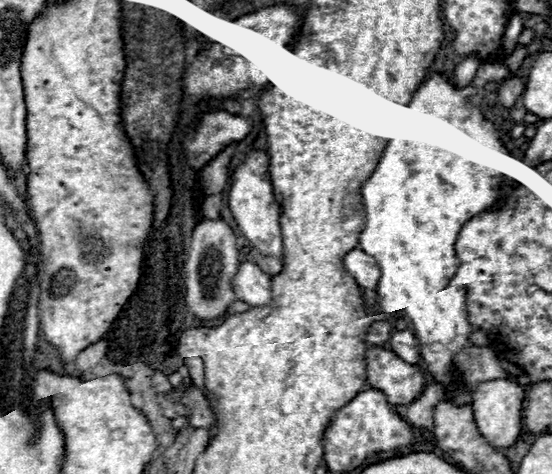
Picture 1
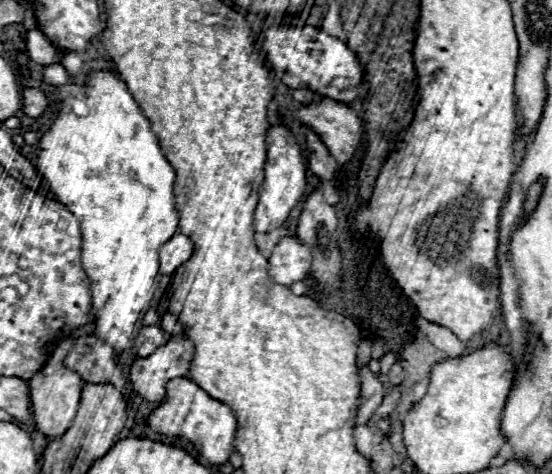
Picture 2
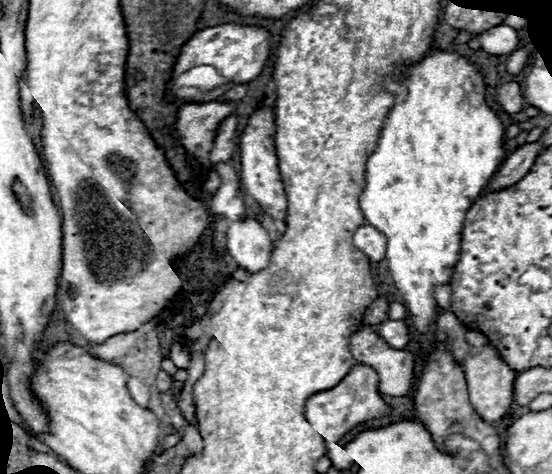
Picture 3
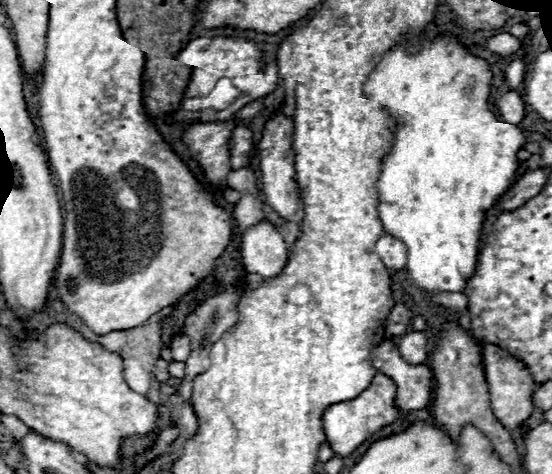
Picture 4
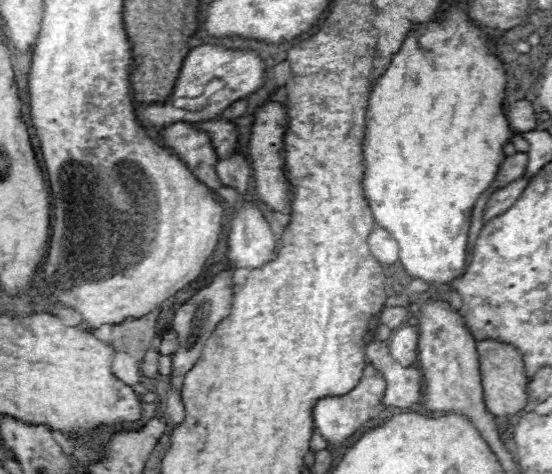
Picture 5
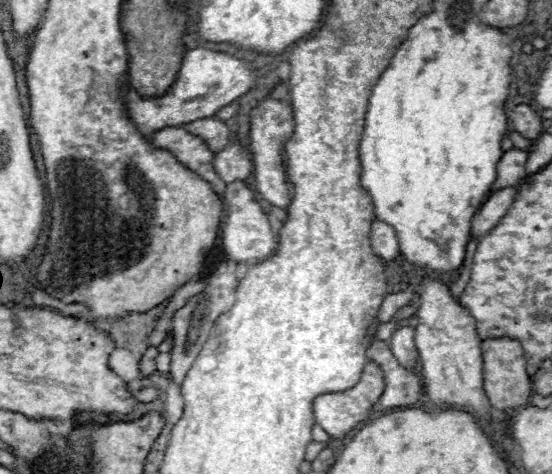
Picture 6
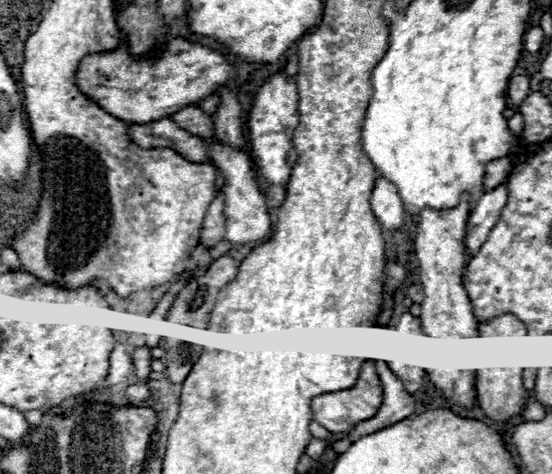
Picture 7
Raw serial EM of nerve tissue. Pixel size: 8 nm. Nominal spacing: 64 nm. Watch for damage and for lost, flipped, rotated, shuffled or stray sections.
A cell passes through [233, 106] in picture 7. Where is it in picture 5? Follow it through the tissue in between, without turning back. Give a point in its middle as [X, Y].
[234, 173]

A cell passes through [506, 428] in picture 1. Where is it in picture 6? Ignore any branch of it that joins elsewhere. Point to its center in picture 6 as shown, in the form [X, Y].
[507, 385]

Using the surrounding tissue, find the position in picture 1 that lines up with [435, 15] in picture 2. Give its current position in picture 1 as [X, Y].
[101, 28]

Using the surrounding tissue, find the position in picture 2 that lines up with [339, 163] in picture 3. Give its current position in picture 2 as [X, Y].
[203, 172]

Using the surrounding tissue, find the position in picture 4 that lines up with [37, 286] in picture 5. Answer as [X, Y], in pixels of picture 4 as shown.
[47, 289]

